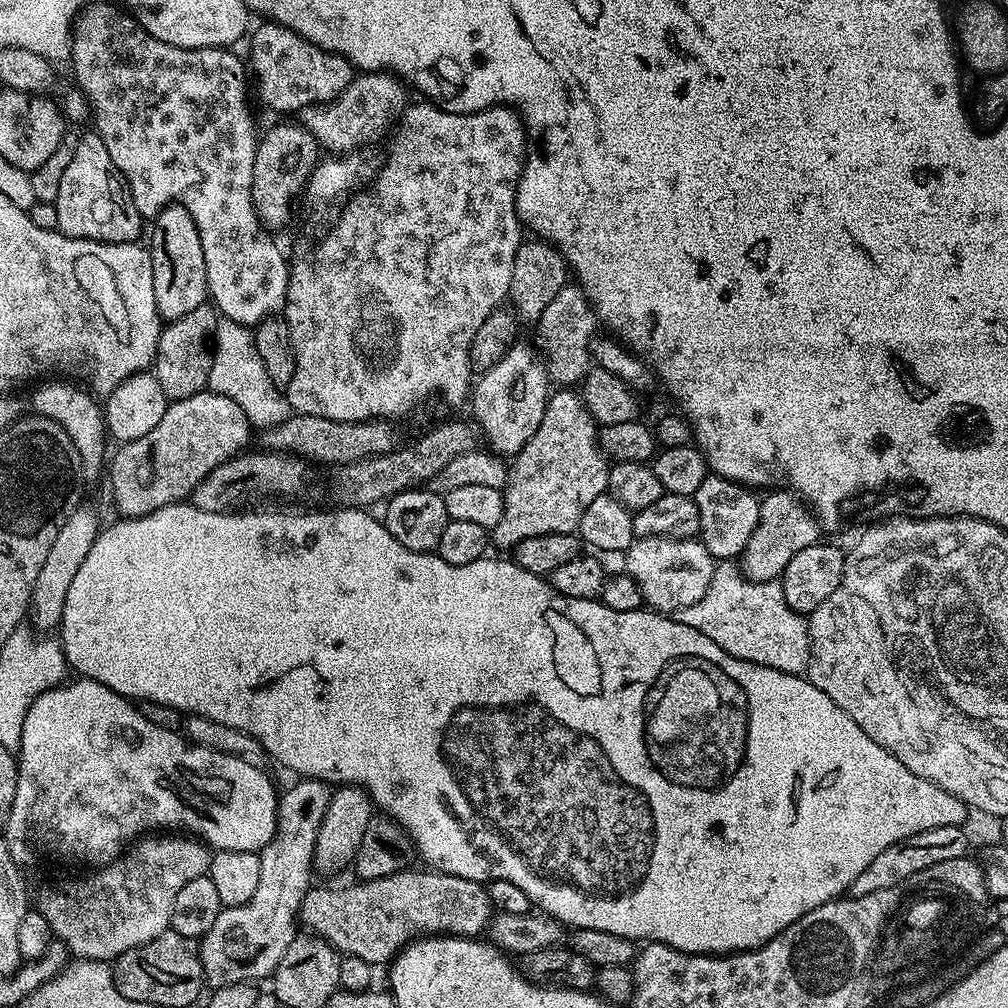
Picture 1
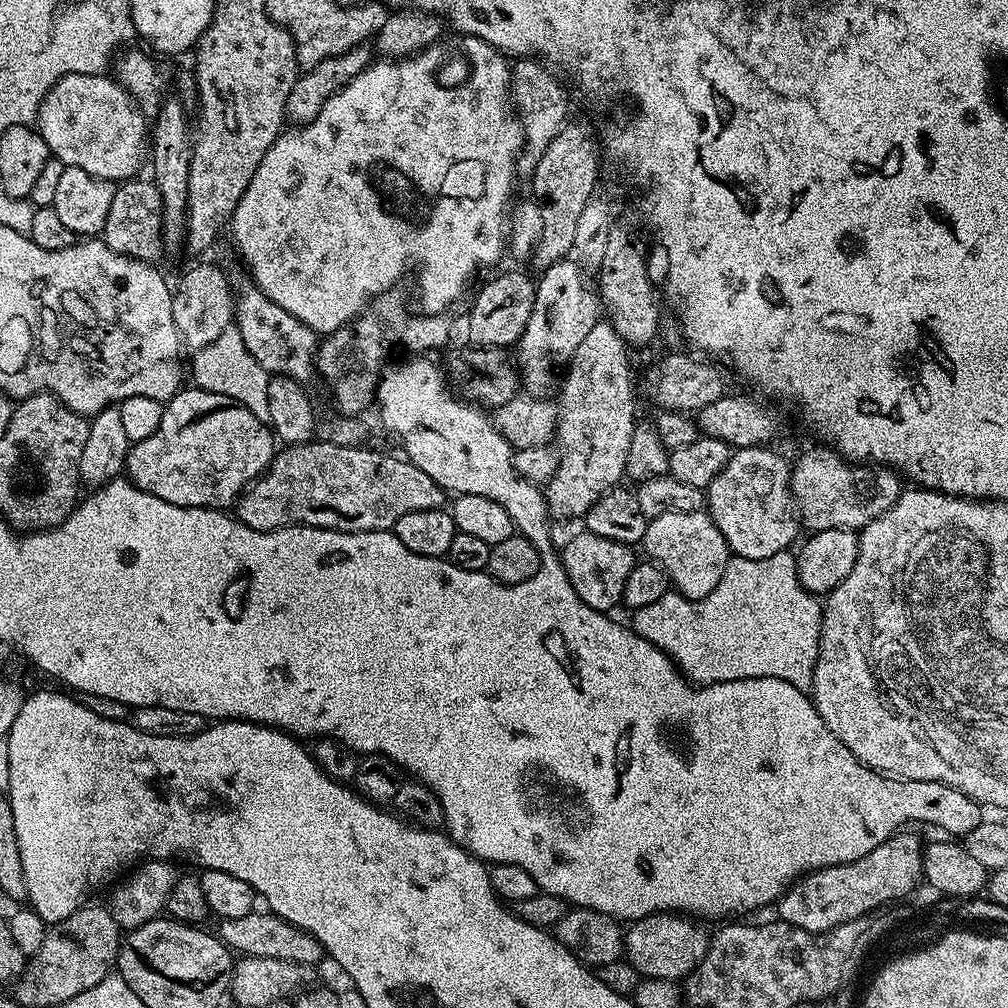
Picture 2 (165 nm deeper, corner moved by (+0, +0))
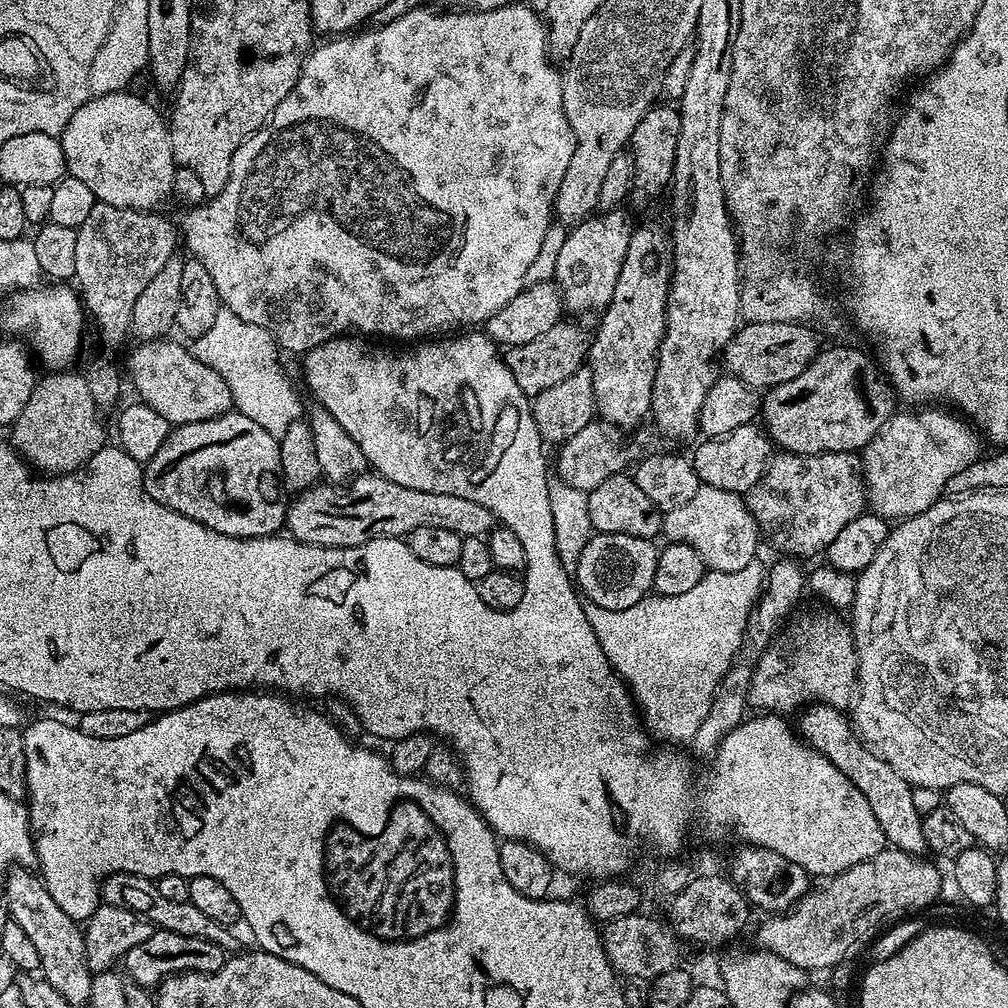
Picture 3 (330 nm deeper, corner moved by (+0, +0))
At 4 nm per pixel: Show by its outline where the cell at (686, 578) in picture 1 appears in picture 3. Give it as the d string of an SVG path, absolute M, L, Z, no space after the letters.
M709 484L703 485L690 498L690 502L678 506L678 510L664 513L663 535L671 543L694 546L702 554L705 569L714 572L733 572L750 566L757 559L756 543L762 537L750 514L745 497L739 492L718 490Z

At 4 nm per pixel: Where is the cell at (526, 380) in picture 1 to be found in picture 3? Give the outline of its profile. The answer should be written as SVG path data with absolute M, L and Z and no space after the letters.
M604 210L599 214L593 214L583 220L580 221L579 224L575 225L571 229L572 232L563 237L561 242L561 250L558 253L558 260L556 266L556 273L554 277L554 283L557 288L560 290L560 296L564 299L564 312L568 314L576 314L572 312L596 312L599 313L601 310L608 307L608 303L610 302L610 298L614 294L614 286L618 282L618 274L622 271L622 258L626 258L626 250L630 246L630 238L632 237L632 229L634 227L633 221L628 221L628 216L624 213L624 210Z

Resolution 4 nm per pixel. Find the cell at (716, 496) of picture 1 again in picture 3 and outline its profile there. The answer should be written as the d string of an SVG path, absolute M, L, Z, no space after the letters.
M781 451L773 455L746 494L748 509L761 537L788 558L816 556L819 552L821 555L844 527L865 515L861 464L855 452L803 456Z

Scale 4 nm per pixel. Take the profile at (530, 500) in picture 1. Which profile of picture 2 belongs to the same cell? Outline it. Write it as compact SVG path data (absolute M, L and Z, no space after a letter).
M601 322L574 350L574 358L563 373L554 437L560 451L560 465L546 485L548 510L553 517L583 518L598 498L625 479L626 453L638 423L638 384L632 381L628 352L629 345L612 329L611 323Z

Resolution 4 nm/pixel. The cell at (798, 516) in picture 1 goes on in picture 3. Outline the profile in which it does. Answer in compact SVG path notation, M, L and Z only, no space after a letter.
M944 406L904 411L908 412L897 411L892 415L862 449L862 479L867 507L889 522L922 514L922 510L945 495L954 474L966 470L970 462L982 456L980 433L955 411Z

